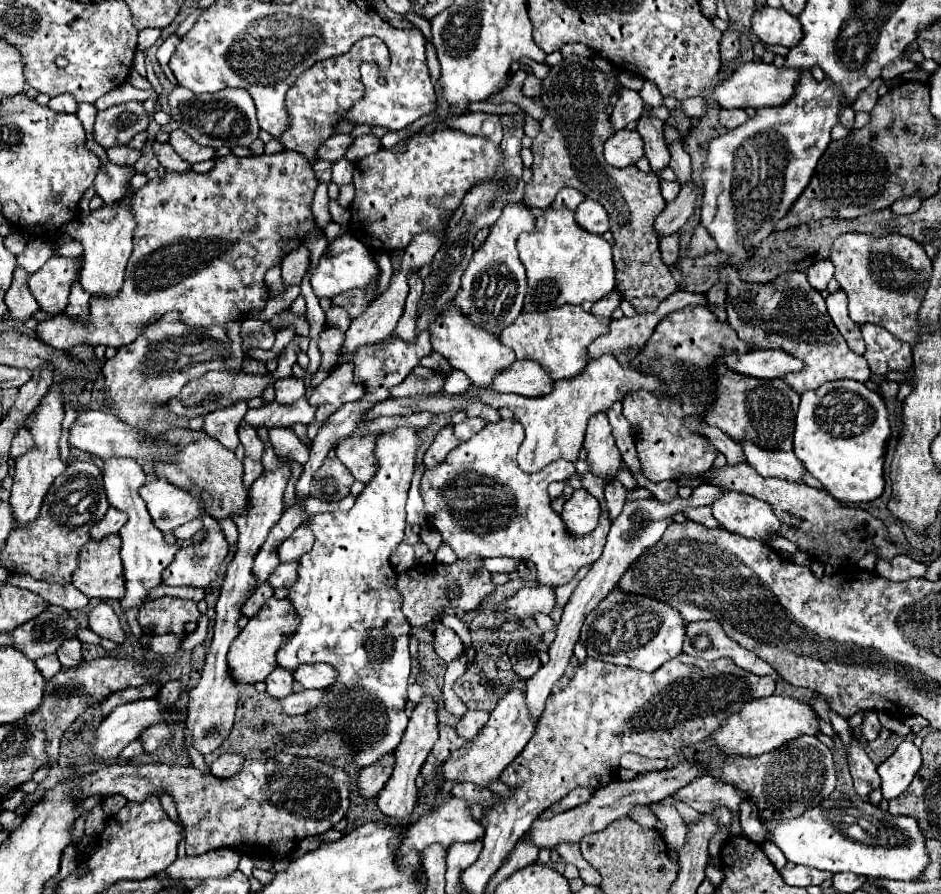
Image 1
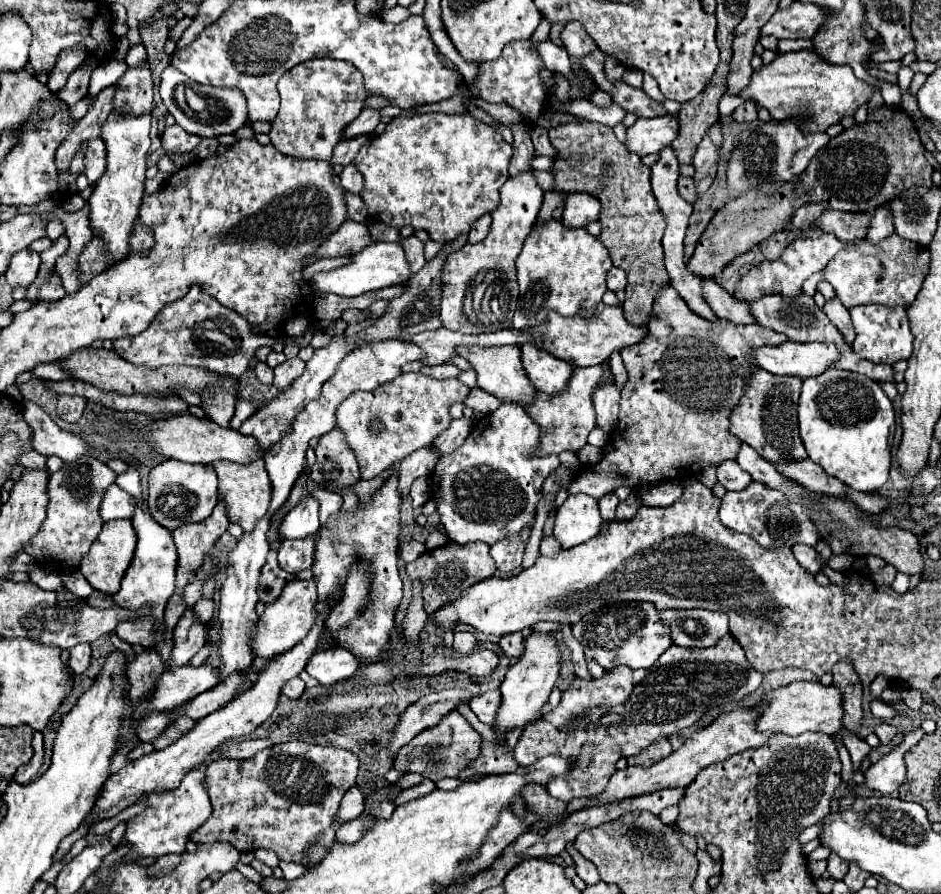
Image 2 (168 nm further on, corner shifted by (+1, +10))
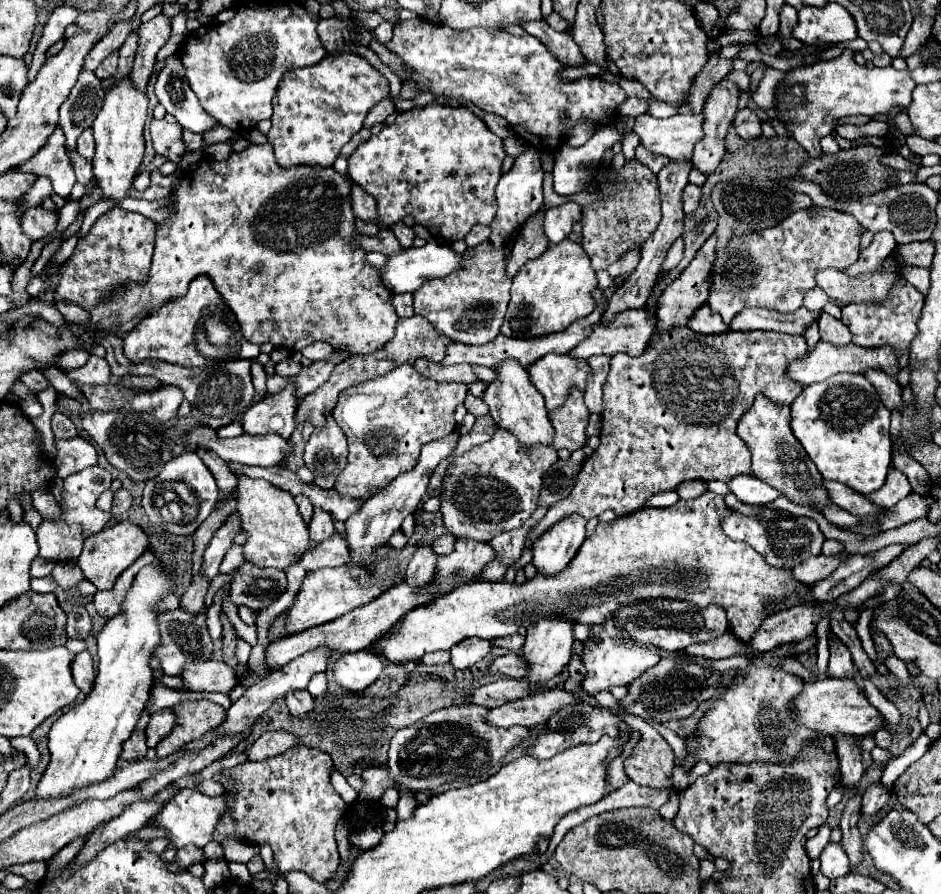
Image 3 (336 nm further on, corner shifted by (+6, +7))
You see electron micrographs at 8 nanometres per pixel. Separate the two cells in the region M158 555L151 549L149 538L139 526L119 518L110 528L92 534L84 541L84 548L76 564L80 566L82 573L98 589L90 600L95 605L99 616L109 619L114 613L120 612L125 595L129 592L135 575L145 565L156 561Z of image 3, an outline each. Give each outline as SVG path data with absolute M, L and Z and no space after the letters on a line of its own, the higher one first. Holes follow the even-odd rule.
M119 518L110 528L105 528L85 539L83 551L76 564L80 566L82 573L85 573L86 579L95 584L98 591L111 591L121 573L150 549L147 534L133 522Z
M152 549L145 551L132 566L129 566L129 568L121 573L121 576L119 576L111 591L98 591L90 598L99 616L109 619L113 617L114 613L121 611L122 603L125 601L125 595L129 592L137 572L141 568L144 568L145 565L156 561L157 557L158 555Z

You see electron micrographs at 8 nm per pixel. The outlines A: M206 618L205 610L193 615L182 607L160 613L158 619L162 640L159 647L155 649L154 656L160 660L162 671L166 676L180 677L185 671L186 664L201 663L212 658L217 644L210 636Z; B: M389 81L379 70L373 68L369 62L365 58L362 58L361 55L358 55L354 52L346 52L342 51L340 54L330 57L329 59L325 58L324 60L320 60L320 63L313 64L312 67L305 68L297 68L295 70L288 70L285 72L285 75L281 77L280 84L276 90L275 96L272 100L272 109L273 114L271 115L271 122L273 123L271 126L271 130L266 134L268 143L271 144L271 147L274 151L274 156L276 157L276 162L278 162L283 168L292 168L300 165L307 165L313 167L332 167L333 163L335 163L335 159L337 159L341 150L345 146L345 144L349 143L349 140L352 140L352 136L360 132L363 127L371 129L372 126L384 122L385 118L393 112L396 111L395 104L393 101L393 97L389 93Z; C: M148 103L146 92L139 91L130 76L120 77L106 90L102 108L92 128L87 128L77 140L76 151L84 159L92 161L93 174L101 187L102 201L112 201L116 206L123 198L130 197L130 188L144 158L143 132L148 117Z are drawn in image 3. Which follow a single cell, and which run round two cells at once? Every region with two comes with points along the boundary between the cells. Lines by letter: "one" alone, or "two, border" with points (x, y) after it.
A: one
B: two, border (389, 95), (382, 99), (367, 114), (364, 118), (364, 126)
C: two, border (92, 128), (93, 142), (95, 144), (92, 160)

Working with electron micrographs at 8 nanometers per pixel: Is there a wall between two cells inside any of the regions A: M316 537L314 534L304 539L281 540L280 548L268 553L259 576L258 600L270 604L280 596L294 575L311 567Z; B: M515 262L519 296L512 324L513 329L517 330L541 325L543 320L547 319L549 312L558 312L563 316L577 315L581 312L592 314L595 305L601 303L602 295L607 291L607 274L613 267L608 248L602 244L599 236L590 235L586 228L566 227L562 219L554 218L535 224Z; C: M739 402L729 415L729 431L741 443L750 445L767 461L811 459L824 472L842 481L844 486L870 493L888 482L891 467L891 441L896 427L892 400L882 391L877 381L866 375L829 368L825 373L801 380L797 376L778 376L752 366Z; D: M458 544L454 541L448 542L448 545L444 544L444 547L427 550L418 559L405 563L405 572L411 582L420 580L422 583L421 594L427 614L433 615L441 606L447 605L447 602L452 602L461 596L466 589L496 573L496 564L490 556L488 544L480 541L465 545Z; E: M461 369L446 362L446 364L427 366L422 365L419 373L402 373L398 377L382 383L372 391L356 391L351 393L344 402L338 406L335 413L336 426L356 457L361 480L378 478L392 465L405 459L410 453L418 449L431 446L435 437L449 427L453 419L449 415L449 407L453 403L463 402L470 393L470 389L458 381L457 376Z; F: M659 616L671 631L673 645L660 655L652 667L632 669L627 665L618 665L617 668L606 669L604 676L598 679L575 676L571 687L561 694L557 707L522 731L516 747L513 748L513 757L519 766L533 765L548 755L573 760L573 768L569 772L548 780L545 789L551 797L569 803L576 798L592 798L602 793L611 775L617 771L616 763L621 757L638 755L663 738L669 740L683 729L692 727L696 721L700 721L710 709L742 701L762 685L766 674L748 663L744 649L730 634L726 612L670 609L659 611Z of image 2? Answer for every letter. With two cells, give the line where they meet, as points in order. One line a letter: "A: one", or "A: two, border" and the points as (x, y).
A: two, border (277, 551), (277, 564), (293, 576)
B: one
C: two, border (803, 380), (796, 405), (796, 413), (798, 433), (807, 457)
D: one
E: two, border (420, 372), (438, 379), (456, 378)
F: two, border (729, 634), (725, 634), (705, 648), (673, 644)

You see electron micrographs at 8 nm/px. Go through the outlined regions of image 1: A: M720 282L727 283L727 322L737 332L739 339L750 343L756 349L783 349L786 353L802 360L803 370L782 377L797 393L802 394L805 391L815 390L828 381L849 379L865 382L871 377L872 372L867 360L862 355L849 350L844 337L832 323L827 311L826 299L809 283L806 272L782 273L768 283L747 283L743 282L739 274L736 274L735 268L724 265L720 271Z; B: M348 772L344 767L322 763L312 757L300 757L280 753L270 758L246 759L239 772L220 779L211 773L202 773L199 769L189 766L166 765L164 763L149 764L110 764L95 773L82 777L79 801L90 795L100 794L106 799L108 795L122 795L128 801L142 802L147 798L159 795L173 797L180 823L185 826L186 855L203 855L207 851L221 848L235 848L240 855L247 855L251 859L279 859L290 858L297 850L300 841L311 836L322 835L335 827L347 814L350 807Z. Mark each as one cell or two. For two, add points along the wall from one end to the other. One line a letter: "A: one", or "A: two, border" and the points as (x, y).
A: one
B: one

